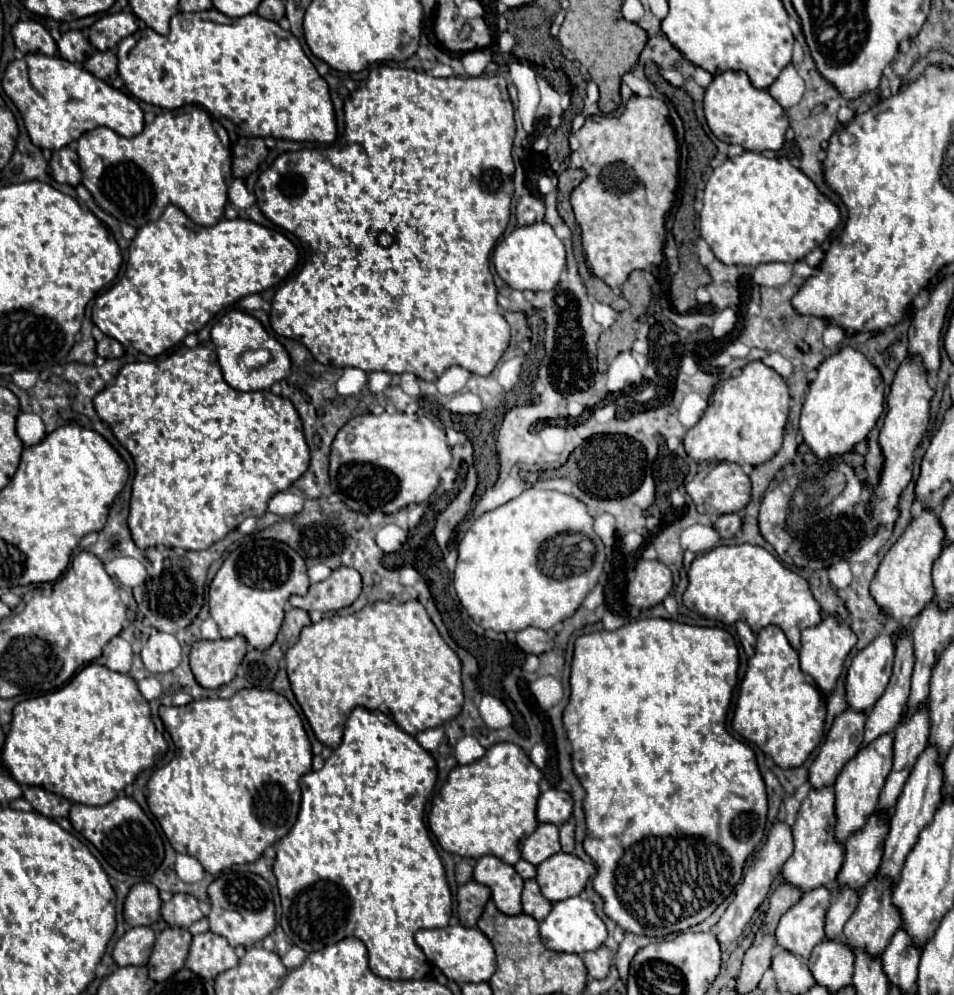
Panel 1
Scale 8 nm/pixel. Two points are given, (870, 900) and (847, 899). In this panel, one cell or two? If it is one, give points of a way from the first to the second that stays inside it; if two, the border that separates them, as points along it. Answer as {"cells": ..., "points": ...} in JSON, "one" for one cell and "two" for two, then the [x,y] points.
{"cells":"two","points":[[842,939],[842,931],[849,918],[857,909],[860,895]]}

